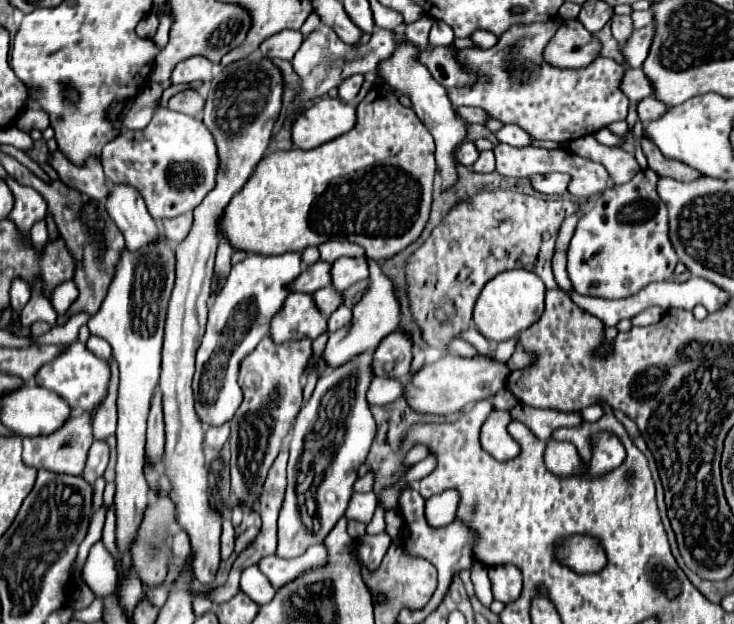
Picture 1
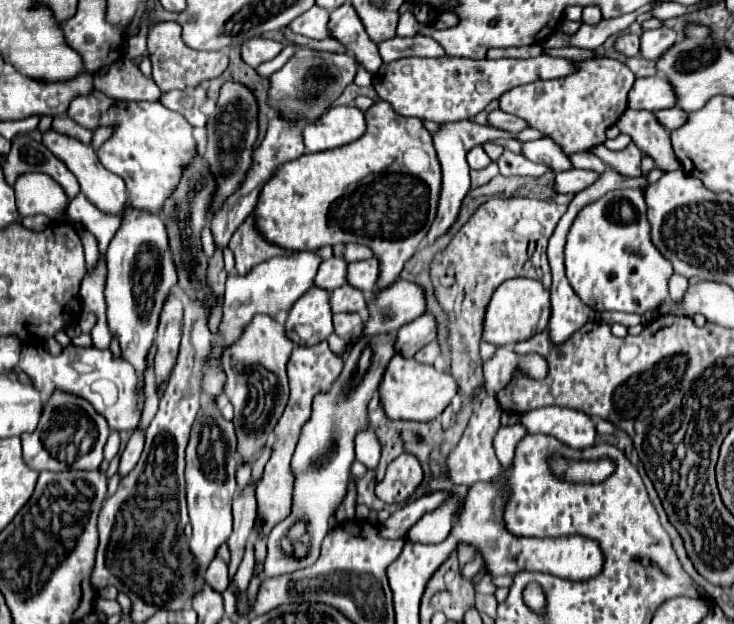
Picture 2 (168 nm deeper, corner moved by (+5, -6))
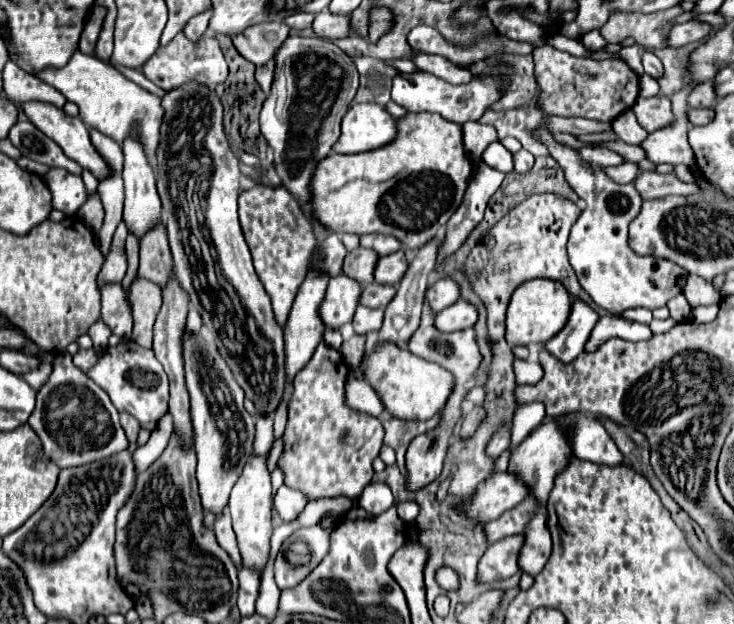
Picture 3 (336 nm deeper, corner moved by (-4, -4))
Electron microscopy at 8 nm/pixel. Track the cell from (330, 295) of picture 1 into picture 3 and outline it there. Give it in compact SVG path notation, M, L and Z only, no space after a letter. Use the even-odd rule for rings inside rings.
M367 284L361 290L359 296L359 304L367 306L367 308L379 308L379 306L387 306L391 302L391 296L395 296L395 288L393 286L381 286L381 284Z

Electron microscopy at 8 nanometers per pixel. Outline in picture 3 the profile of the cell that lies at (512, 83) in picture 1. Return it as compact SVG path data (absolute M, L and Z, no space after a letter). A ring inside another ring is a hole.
M543 44L532 52L537 80L537 108L543 114L579 116L597 122L613 122L617 116L633 108L639 94L639 76L623 60L577 58L567 52Z

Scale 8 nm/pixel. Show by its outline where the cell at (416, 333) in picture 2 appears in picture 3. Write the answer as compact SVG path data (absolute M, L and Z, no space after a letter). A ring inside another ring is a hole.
M457 300L453 306L441 310L435 316L435 328L439 332L455 332L455 330L465 330L471 328L477 320L477 310L465 300Z

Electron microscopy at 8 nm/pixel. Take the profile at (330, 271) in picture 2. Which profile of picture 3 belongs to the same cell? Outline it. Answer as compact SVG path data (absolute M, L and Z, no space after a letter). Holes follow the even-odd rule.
M355 248L345 256L343 262L343 274L357 280L359 284L369 284L373 282L373 268L379 256L367 248Z

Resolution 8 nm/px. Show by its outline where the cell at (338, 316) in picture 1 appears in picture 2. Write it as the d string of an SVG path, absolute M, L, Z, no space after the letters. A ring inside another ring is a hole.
M334 314L334 332L340 338L350 338L358 332L362 326L362 316L360 314Z

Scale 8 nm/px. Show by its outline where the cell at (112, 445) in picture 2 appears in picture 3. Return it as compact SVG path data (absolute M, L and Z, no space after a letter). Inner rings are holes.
M125 412L121 414L121 426L123 426L123 430L125 430L125 434L127 434L127 440L129 440L129 446L131 446L131 452L137 448L137 444L135 444L135 440L137 440L137 434L139 434L139 422L137 420L131 420L131 416L127 416Z

